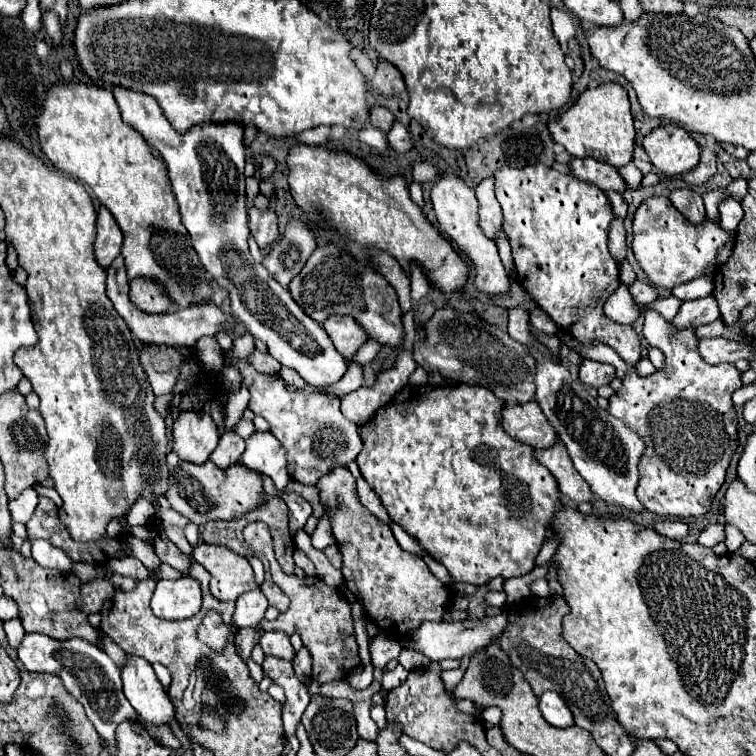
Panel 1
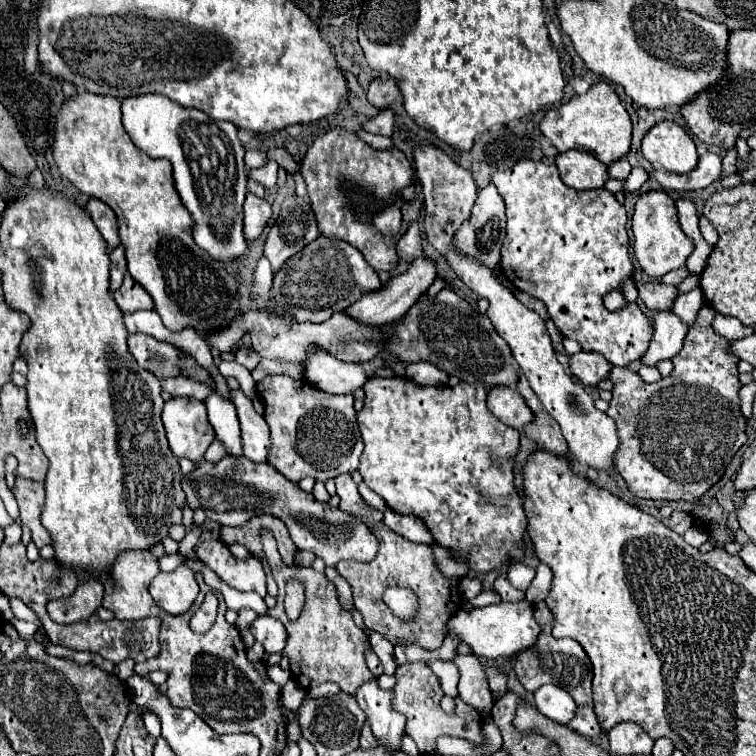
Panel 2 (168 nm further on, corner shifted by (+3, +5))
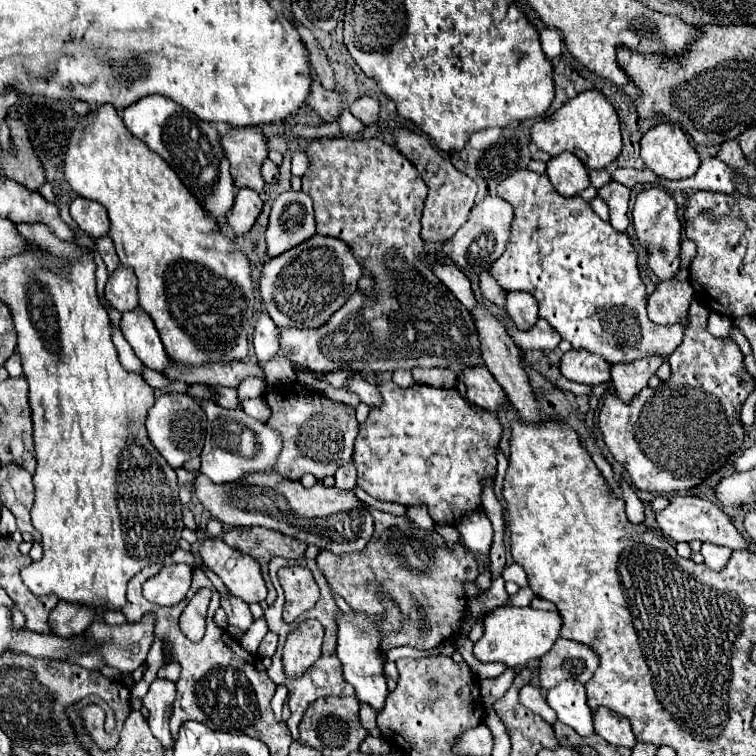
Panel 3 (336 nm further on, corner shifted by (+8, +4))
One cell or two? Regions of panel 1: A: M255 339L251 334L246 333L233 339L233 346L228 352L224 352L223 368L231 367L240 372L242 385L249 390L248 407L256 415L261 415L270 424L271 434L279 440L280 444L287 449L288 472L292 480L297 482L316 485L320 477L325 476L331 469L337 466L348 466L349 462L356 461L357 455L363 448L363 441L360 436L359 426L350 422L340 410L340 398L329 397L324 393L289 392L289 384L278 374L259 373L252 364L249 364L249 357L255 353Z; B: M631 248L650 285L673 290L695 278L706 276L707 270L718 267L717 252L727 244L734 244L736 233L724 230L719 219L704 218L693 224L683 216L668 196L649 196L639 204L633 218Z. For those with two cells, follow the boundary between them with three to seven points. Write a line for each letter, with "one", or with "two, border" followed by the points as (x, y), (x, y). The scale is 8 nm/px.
A: one
B: one

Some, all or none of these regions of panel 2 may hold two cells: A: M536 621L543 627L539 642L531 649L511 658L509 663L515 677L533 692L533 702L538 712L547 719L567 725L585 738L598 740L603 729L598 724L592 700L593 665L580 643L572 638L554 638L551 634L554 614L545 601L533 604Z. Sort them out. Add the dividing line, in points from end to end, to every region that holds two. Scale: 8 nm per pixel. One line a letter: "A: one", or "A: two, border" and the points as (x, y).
A: two, border (533, 692), (546, 683), (561, 686), (576, 703), (575, 713), (567, 724)

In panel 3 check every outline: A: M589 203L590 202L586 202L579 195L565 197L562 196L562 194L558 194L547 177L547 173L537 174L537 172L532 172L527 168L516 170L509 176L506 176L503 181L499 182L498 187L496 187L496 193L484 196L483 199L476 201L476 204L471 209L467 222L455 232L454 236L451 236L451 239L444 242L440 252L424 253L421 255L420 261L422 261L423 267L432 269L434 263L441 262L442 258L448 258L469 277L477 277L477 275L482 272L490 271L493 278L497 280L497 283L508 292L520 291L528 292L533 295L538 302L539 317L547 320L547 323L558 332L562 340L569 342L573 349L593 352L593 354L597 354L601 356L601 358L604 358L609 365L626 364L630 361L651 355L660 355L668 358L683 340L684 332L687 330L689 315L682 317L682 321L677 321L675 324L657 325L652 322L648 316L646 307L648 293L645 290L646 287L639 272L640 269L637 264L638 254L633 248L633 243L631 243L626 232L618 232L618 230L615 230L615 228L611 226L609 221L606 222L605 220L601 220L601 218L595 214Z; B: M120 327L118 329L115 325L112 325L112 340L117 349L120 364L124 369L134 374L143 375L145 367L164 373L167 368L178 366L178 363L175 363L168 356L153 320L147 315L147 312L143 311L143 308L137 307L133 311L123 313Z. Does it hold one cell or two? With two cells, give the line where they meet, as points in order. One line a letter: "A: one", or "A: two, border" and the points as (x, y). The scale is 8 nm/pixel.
A: two, border (495, 194), (512, 207), (513, 215), (504, 250), (490, 265), (490, 270)
B: two, border (120, 328), (122, 336), (136, 357), (145, 366)

